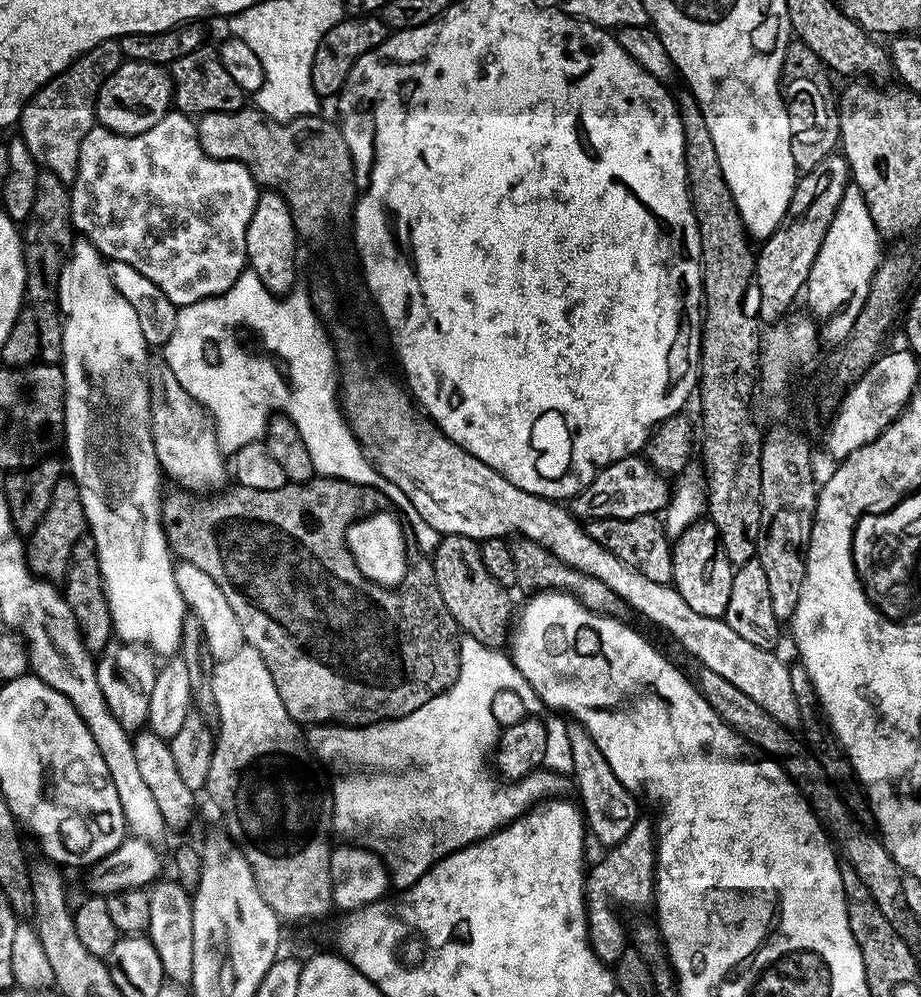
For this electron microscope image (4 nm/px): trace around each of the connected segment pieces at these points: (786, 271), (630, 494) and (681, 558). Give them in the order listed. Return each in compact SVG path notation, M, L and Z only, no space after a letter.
M840 154L822 158L814 170L803 173L797 179L782 222L778 222L774 234L770 234L756 252L754 284L757 289L760 287L761 321L772 322L783 317L789 311L787 308L795 302L796 295L799 292L801 295L814 266L814 258L822 255L826 230L830 230L830 222L834 222L838 206L845 203L844 191L847 188L850 188L848 162Z
M643 455L627 456L606 466L577 496L571 497L570 511L577 520L638 518L642 514L660 514L668 507L670 484Z
M701 518L691 524L672 546L672 584L682 598L686 598L686 606L690 610L702 614L706 618L721 618L726 610L726 602L730 602L730 586L732 585L732 573L734 565L726 558L724 547L720 544L720 535L714 526L714 522L707 518Z

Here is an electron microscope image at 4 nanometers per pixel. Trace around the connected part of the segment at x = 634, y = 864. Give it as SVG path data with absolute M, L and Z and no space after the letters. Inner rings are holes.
M637 818L634 826L630 830L630 834L626 834L626 838L622 838L622 842L618 842L613 848L607 849L603 854L604 857L597 862L596 865L587 869L584 877L584 905L588 911L588 941L594 950L594 954L598 954L598 958L602 963L609 966L615 965L616 960L624 949L629 947L629 933L626 931L625 921L620 921L616 917L616 904L648 904L651 905L654 900L656 890L656 841L658 839L657 829L644 818Z

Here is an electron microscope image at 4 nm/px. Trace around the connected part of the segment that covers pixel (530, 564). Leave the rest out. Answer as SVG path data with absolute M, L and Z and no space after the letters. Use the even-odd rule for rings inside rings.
M523 538L511 541L514 554L514 568L516 570L516 584L525 588L525 593L531 594L537 590L551 590L554 592L569 592L574 599L582 602L586 610L597 612L603 616L613 616L615 620L624 620L629 615L628 604L618 593L610 590L606 582L594 578L594 574L586 574L558 558L549 548ZM627 614L627 615L626 615Z

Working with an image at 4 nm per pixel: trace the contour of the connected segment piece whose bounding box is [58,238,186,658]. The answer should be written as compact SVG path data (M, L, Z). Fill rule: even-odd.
M80 238L73 243L62 266L62 274L58 278L58 298L60 299L60 314L64 329L62 330L62 367L64 370L64 397L62 409L64 408L64 448L68 451L68 464L72 467L71 479L76 481L80 487L80 497L84 513L88 519L90 534L96 543L98 562L104 579L104 593L110 606L112 615L112 631L121 641L129 644L143 644L157 657L172 658L180 651L180 639L183 634L183 622L186 615L186 605L182 594L178 590L176 581L176 564L174 557L168 550L166 534L160 521L160 480L162 473L158 454L154 450L154 438L152 437L152 419L150 418L150 394L148 393L148 377L146 369L150 363L150 346L142 334L142 326L138 322L138 314L134 314L134 306L118 294L118 290L112 285L112 279L108 273L108 264L105 257L101 256L99 250L86 239Z

